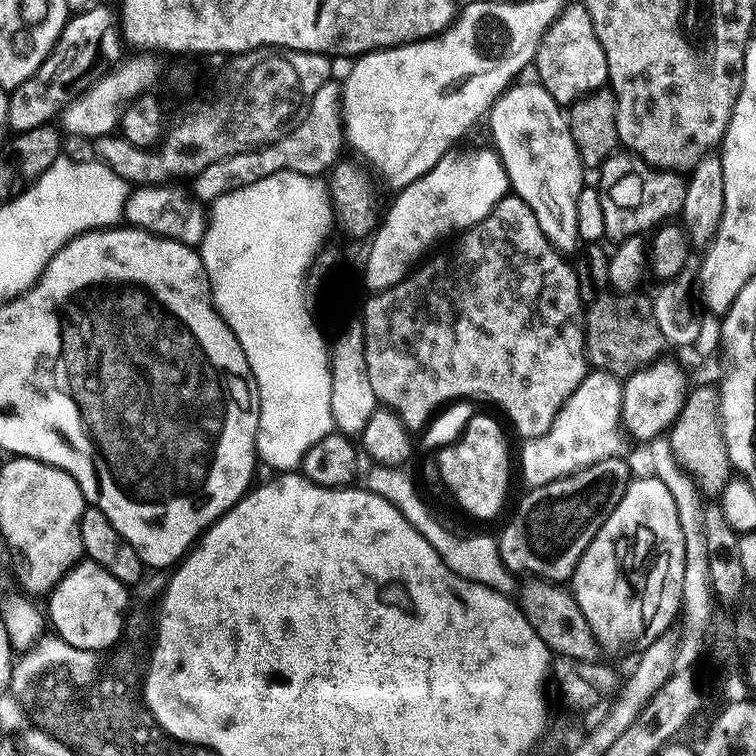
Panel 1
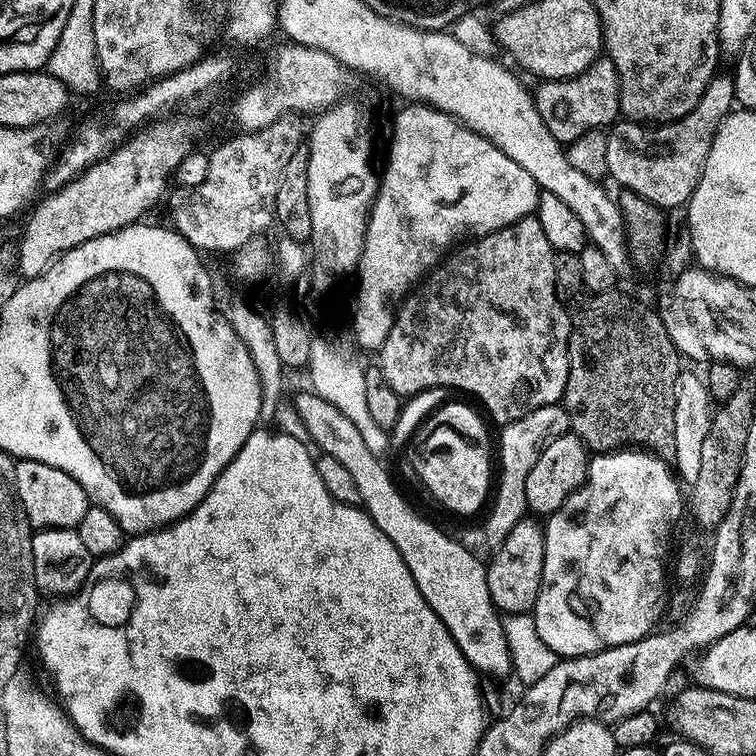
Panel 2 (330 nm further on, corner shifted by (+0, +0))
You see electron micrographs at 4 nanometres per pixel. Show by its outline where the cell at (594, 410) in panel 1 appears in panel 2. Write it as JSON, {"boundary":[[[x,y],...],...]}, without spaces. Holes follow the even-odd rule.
{"boundary":[[[563,403],[547,404],[541,408],[535,408],[522,418],[511,420],[503,425],[500,431],[500,452],[498,448],[498,483],[494,488],[494,499],[487,509],[488,521],[484,524],[484,536],[492,546],[501,544],[514,530],[519,520],[525,519],[528,512],[526,502],[526,477],[530,470],[534,470],[534,462],[538,462],[538,454],[553,440],[565,435],[569,431],[568,412]],[[500,484],[500,485],[499,485]],[[496,496],[496,501],[495,500]]]}

